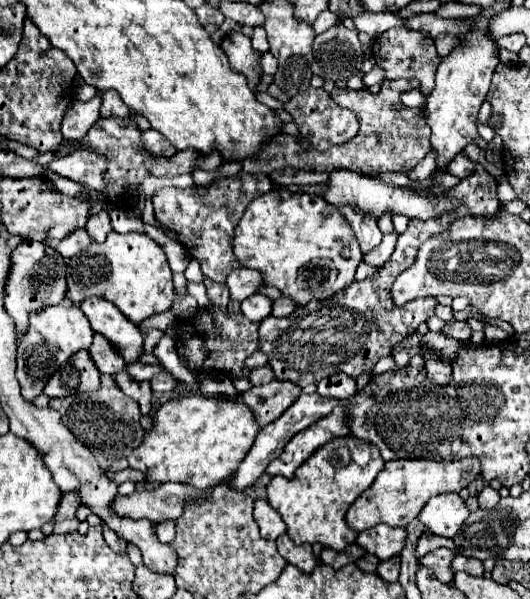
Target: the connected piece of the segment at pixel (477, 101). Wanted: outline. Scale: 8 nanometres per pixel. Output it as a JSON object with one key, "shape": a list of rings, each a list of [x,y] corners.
{"shape":[[[472,33],[472,37],[462,37],[462,45],[456,47],[448,57],[442,59],[436,71],[436,87],[426,103],[426,121],[432,129],[430,147],[436,153],[436,171],[446,173],[448,163],[464,151],[466,145],[474,143],[484,147],[486,141],[478,135],[478,111],[490,89],[492,73],[498,65],[498,47],[484,33]]]}

